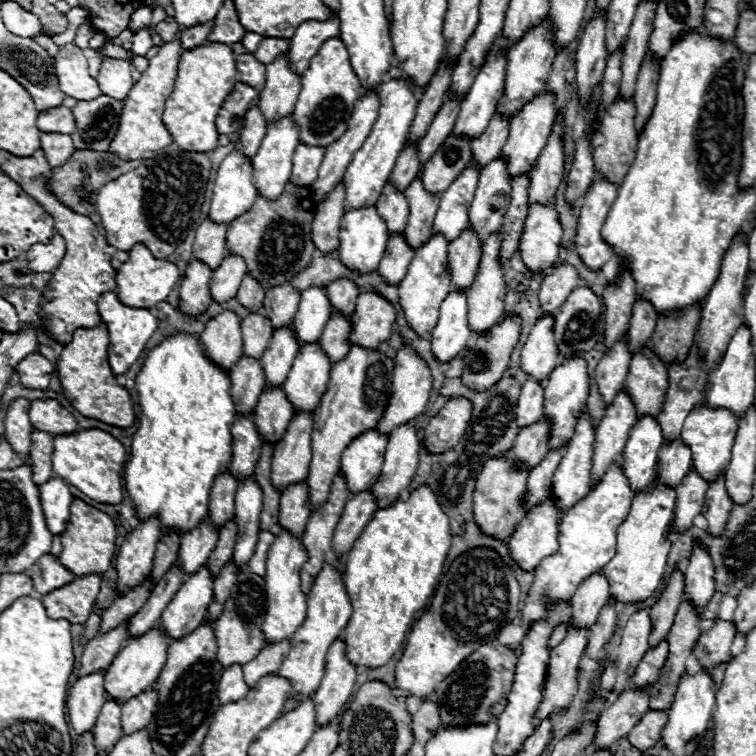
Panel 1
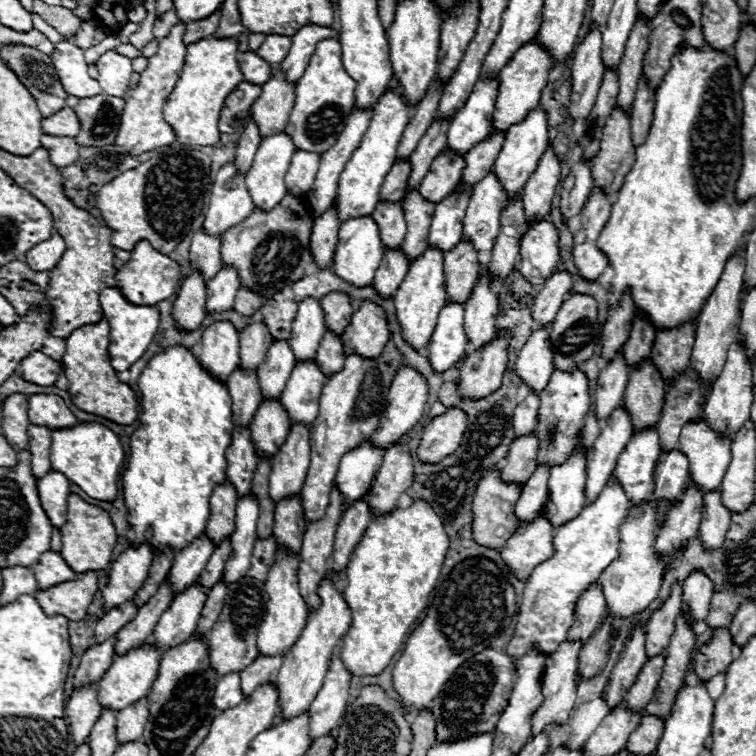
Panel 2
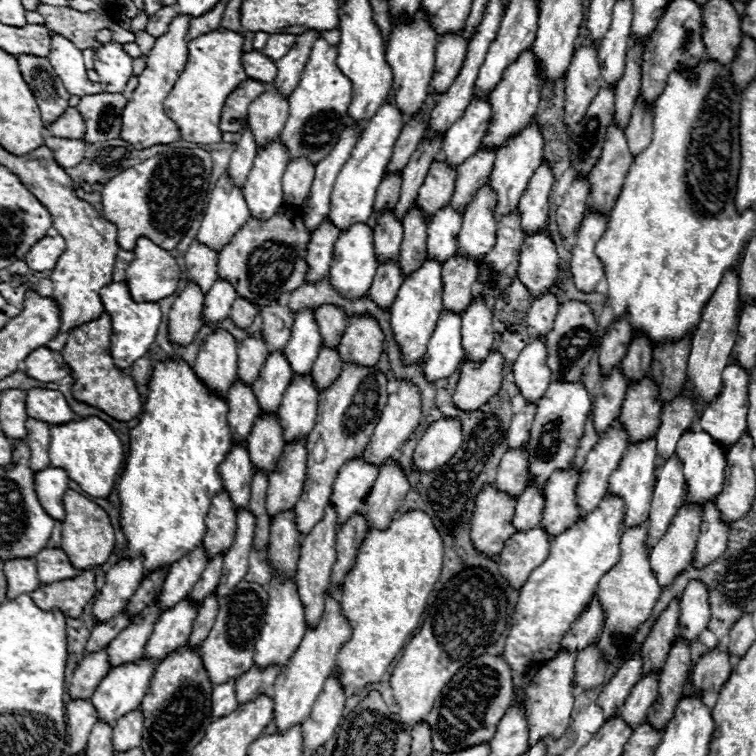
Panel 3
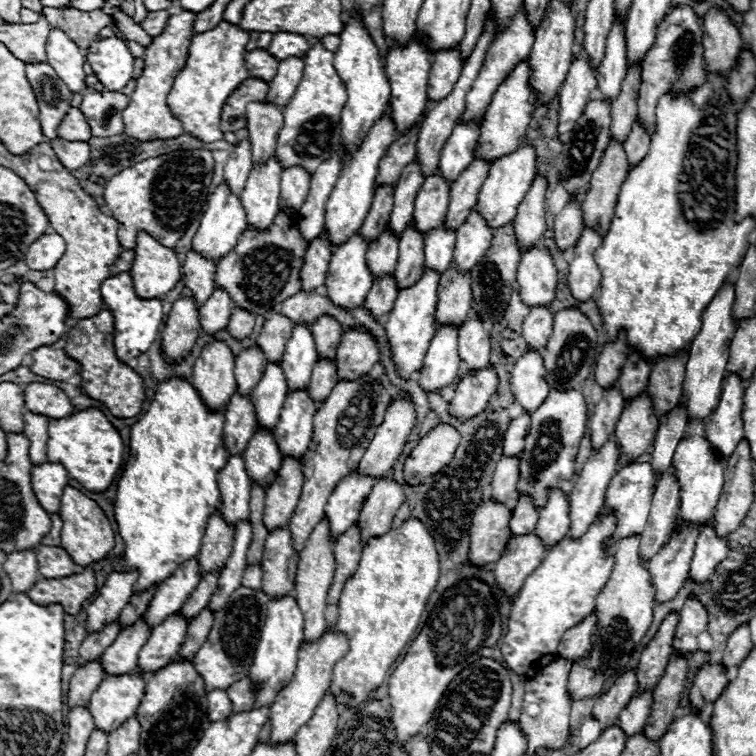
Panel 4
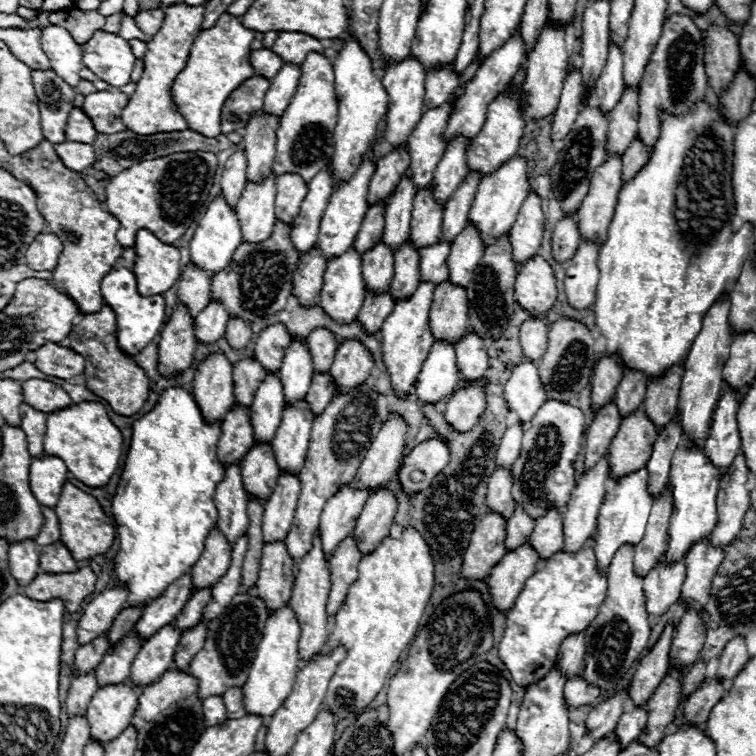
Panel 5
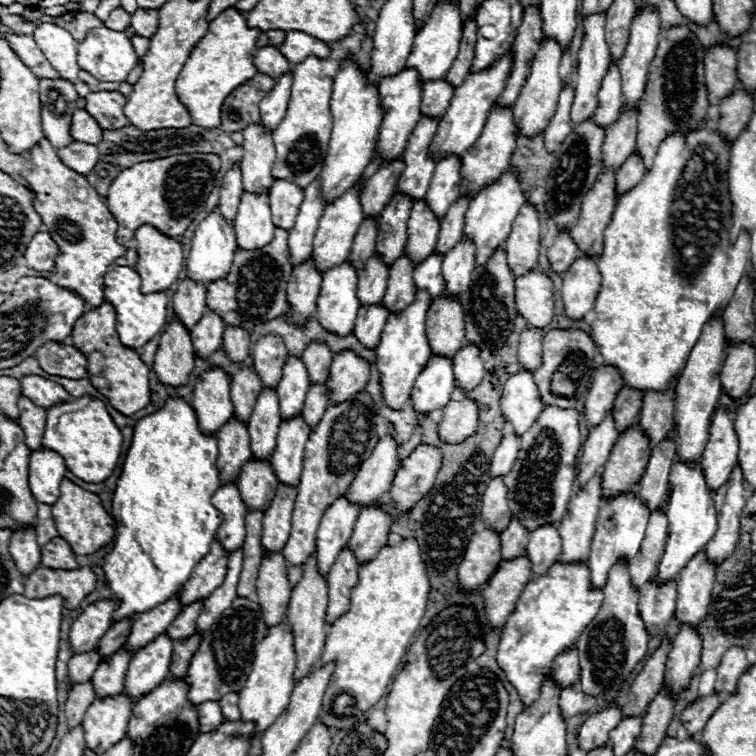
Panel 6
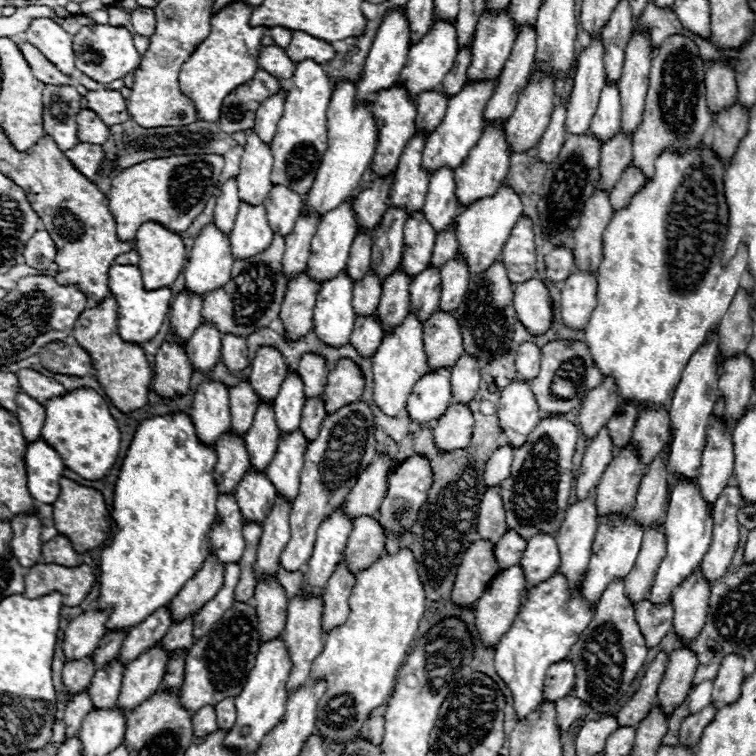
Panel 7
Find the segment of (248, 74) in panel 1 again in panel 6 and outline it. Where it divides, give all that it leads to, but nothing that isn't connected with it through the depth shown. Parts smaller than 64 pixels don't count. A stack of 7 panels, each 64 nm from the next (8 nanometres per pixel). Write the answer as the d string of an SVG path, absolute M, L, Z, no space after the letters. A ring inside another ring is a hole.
M272 46L260 48L254 54L254 66L258 68L258 72L270 76L270 78L278 78L284 72L290 72L290 62Z

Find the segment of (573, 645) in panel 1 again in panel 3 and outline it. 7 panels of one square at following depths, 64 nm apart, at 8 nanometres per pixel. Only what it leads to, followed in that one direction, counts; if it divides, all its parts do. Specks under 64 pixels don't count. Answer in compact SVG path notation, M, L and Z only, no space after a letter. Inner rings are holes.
M560 650L550 662L546 662L540 672L534 676L534 682L530 688L526 688L528 700L526 700L526 714L528 714L528 730L530 730L530 744L554 736L560 738L568 724L570 714L574 708L574 662L576 662L576 650Z

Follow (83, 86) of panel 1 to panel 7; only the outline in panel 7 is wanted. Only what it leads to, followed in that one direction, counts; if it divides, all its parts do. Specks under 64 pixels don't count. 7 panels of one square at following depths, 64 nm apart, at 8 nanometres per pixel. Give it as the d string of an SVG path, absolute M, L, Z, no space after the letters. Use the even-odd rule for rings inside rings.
M50 18L34 20L28 30L24 32L26 40L32 42L58 70L72 76L76 70L74 64L74 50L72 50L72 34L68 34L60 24Z

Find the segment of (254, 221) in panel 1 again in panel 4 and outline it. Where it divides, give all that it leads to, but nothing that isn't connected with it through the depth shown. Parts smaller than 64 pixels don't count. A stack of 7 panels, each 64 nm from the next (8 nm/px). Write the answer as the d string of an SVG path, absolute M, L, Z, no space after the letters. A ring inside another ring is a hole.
M278 212L268 230L256 232L248 226L240 236L238 244L226 258L218 260L214 282L232 294L232 302L246 308L254 316L266 316L268 310L280 306L286 298L294 296L300 286L302 258L308 244L304 242L296 218Z

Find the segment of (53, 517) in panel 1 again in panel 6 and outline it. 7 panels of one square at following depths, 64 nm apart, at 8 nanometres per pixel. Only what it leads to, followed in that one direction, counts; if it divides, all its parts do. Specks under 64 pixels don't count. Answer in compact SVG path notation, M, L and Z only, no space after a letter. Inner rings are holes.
M40 448L30 454L30 492L36 502L52 506L58 500L64 472L64 460L56 452Z

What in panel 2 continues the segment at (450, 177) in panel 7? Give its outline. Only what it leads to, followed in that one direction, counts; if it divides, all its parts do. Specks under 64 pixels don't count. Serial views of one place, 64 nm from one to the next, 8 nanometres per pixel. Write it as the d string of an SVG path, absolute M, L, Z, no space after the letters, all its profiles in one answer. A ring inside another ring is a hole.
M478 78L470 98L462 110L454 116L450 130L448 130L448 146L460 154L466 154L474 144L488 136L492 126L492 116L496 110L496 96L498 96L498 78Z

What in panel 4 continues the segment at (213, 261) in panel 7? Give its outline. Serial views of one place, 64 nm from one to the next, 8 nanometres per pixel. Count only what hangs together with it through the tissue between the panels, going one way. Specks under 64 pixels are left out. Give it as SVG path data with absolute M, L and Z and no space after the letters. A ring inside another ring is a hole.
M222 182L208 198L206 212L200 220L200 228L192 240L192 250L200 252L204 258L218 262L222 256L226 256L234 248L234 244L238 242L238 236L242 234L244 228L246 228L246 212L242 208L242 202L236 194L232 194L228 190L228 184Z

